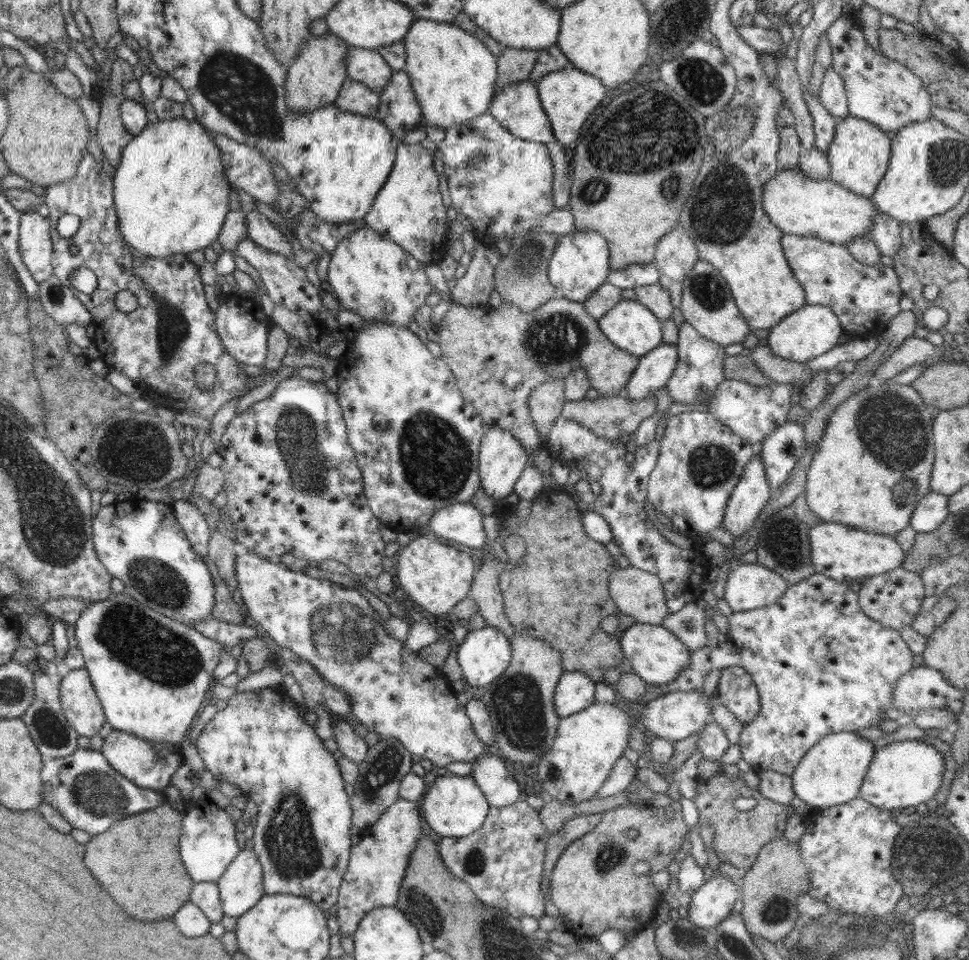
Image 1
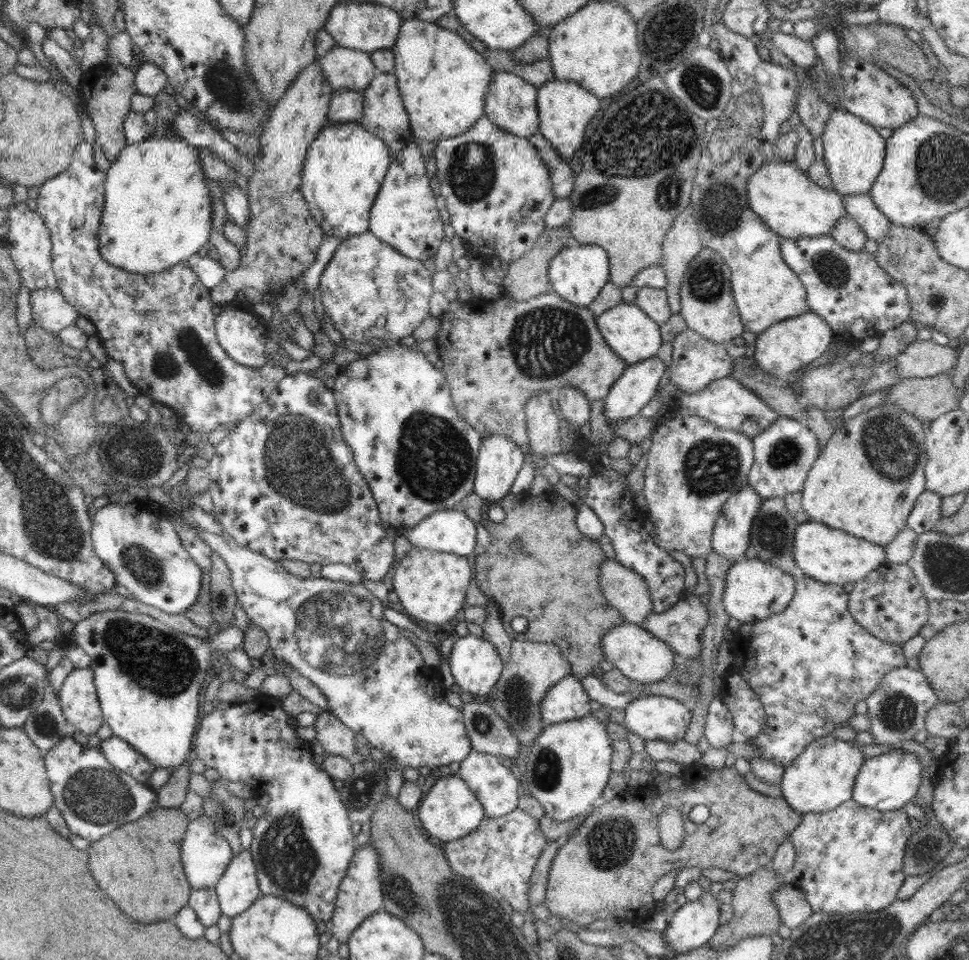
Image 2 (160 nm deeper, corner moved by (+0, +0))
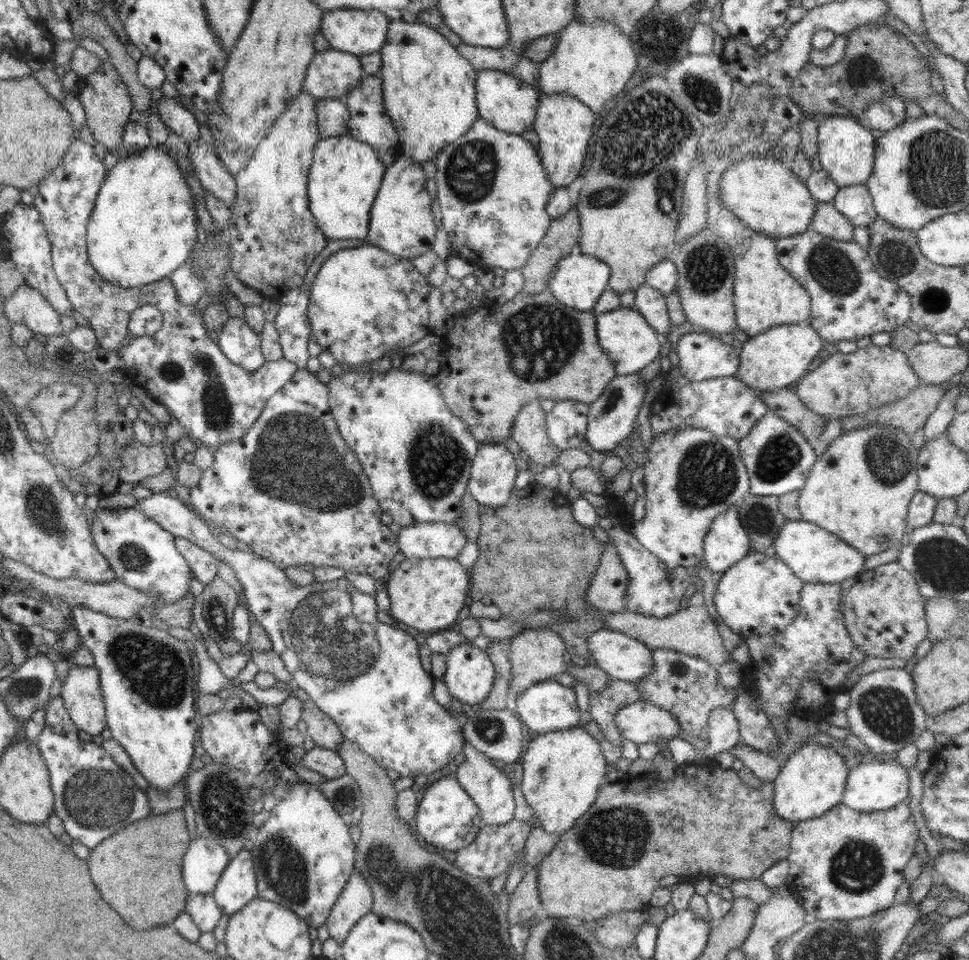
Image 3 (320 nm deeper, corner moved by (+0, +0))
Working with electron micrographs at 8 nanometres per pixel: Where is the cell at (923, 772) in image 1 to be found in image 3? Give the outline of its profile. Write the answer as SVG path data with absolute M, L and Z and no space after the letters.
M878 757L865 759L850 768L841 802L862 813L889 810L909 796L908 784L908 773L900 763L883 762Z

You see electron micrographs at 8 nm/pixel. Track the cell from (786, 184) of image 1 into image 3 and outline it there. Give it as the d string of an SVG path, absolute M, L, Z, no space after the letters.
M746 156L727 167L720 179L720 193L722 205L731 210L748 228L773 237L774 240L805 233L810 229L816 205L819 203L812 198L806 184L791 171L789 163L770 156Z

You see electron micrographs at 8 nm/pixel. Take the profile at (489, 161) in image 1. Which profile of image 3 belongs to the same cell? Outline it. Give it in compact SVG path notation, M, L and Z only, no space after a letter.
M479 117L464 136L443 147L435 165L437 200L452 255L482 269L521 269L545 237L552 219L547 204L555 188L548 181L536 147L520 135L498 130Z

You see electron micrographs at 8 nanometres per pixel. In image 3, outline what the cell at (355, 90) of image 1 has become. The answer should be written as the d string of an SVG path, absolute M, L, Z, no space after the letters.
M343 98L316 99L315 106L322 139L348 134L350 111Z

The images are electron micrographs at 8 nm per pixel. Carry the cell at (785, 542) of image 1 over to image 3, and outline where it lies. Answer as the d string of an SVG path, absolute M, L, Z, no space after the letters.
M750 493L736 507L751 547L756 552L777 558L774 542L786 520L779 511L779 497L761 497Z

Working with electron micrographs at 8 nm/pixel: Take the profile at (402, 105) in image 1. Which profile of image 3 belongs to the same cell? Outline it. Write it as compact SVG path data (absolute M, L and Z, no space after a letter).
M364 75L360 84L352 92L344 96L343 100L348 111L350 111L350 122L348 122L348 134L352 138L359 139L374 147L377 157L387 166L392 164L401 154L399 136L392 125L392 120L388 117L388 111L384 106L384 81L374 75Z

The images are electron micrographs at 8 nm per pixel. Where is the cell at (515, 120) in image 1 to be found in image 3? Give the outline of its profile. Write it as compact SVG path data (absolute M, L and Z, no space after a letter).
M500 70L477 71L477 74L475 97L479 117L496 129L512 134L534 129L539 95L532 85Z

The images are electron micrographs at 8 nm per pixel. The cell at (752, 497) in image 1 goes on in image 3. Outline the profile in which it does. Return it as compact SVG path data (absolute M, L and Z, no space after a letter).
M736 505L719 514L704 538L704 560L706 569L723 574L735 566L750 552L750 540L742 523Z

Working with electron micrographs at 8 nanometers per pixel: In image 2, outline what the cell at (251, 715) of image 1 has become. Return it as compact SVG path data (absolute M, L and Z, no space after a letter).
M260 694L250 702L230 705L226 709L214 708L206 713L196 732L196 749L192 756L214 768L228 781L240 781L248 786L260 784L270 801L264 808L264 816L258 820L254 840L249 852L257 870L257 881L262 895L284 898L293 905L300 906L310 913L320 926L332 918L338 887L351 863L356 849L356 839L352 833L353 822L340 800L338 789L321 764L312 761L313 752L308 742L296 734L296 720L283 711L280 700Z

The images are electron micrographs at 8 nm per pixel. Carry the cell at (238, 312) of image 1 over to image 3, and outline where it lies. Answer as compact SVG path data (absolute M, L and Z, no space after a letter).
M226 317L224 328L218 335L218 346L224 356L249 371L258 370L265 362L261 353L261 337L244 319Z

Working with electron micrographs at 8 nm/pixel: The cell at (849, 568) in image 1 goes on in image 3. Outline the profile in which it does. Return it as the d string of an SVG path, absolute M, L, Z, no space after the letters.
M786 519L774 547L777 559L784 562L803 583L849 583L864 571L867 560L860 551L856 551L836 535L802 519Z

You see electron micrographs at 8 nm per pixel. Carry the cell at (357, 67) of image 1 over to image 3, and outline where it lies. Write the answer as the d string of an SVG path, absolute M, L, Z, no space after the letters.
M335 49L316 51L302 91L316 99L344 98L364 78L360 58Z

